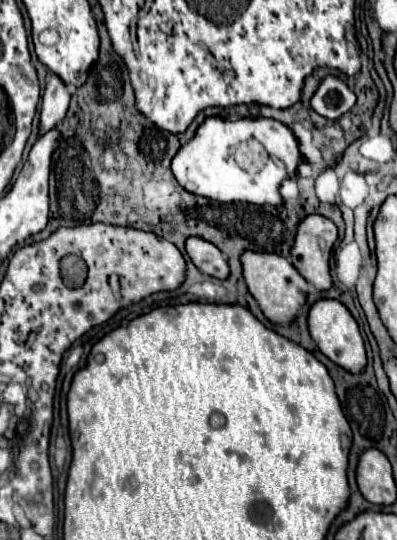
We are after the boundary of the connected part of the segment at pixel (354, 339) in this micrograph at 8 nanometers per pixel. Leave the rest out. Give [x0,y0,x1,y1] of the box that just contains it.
[308,299,366,373]

